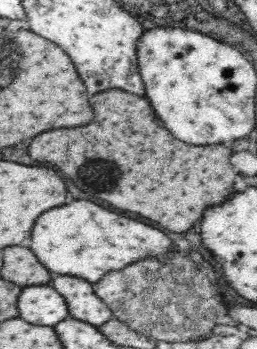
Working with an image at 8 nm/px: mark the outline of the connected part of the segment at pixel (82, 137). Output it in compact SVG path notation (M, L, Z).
M110 88L106 92L94 94L90 98L90 104L94 108L94 120L88 126L70 128L70 132L62 132L62 128L42 132L30 142L28 154L34 160L54 162L70 176L70 180L74 180L80 190L98 196L116 208L156 220L172 232L186 232L202 216L206 206L222 204L230 196L238 172L230 164L230 150L224 144L190 146L182 144L180 140L174 140L170 132L164 130L162 122L156 118L146 97L119 88Z

